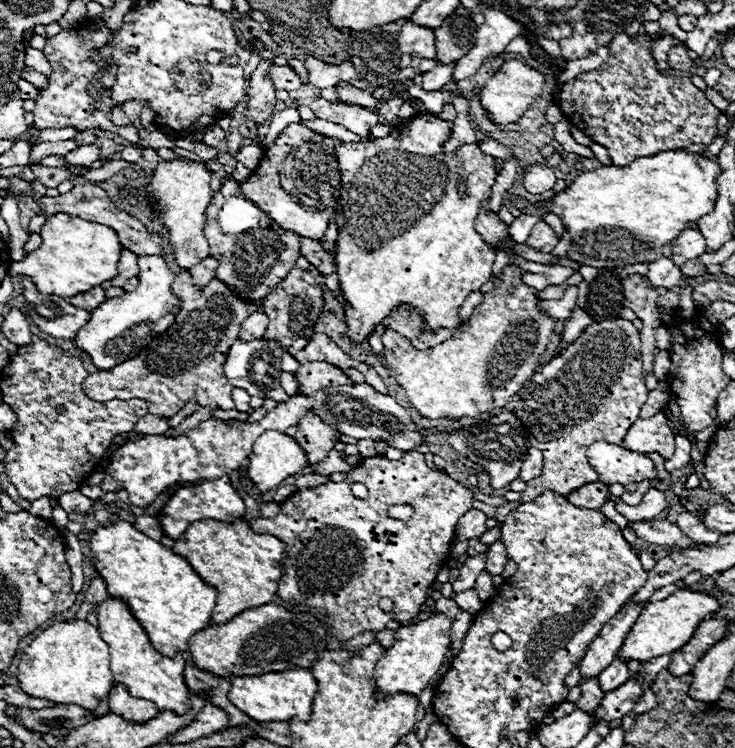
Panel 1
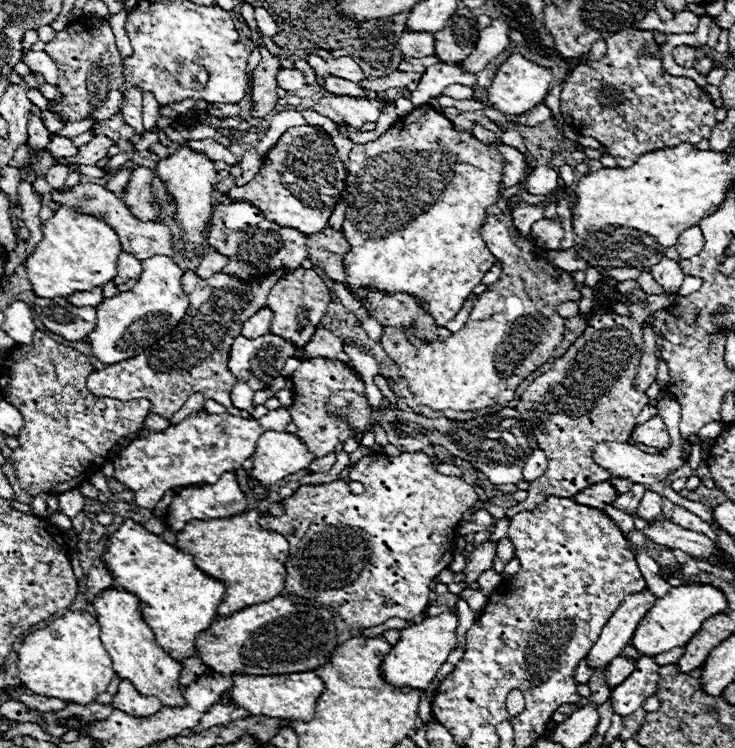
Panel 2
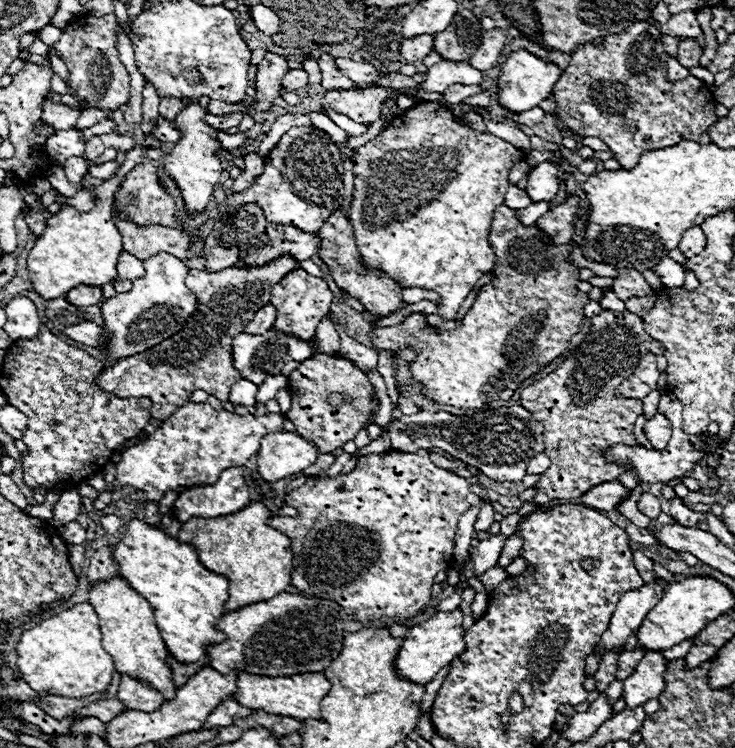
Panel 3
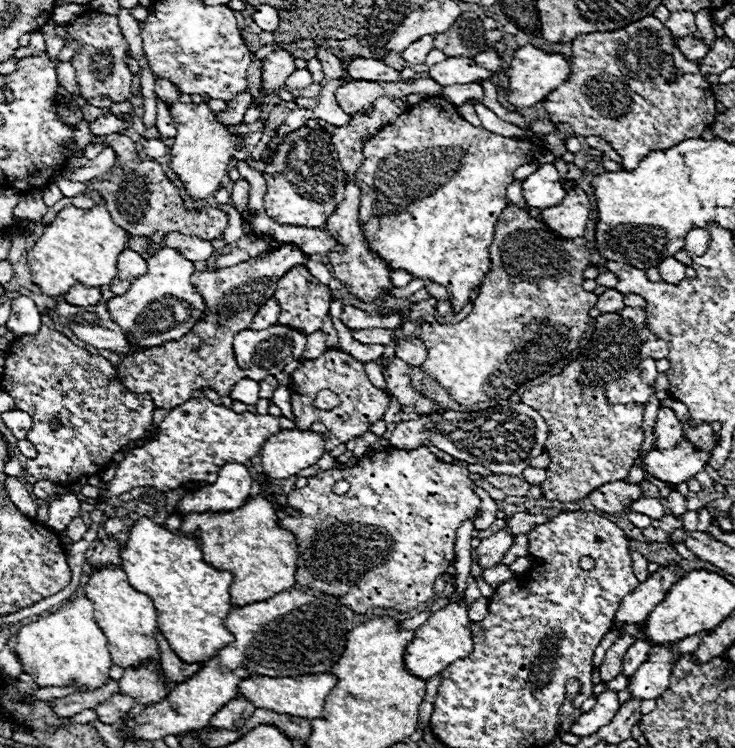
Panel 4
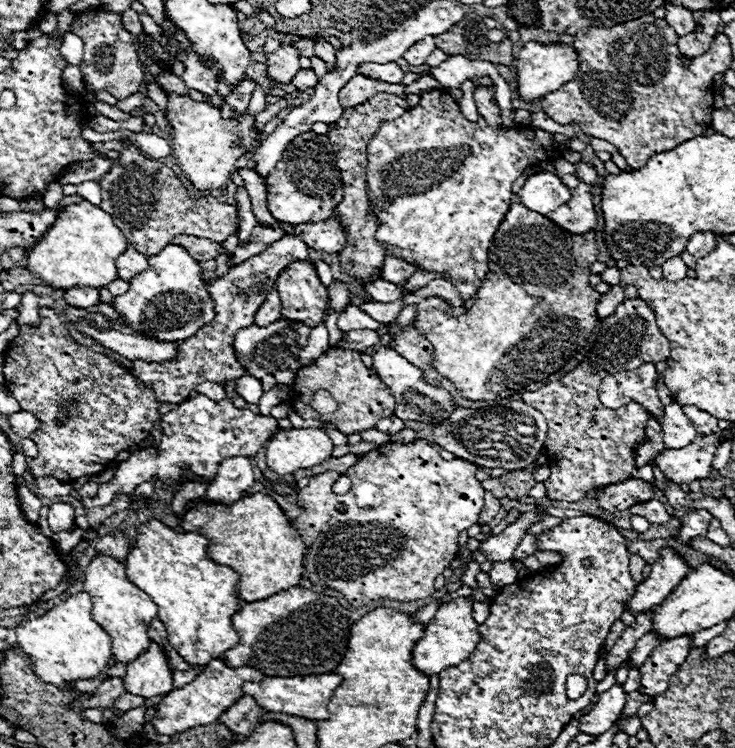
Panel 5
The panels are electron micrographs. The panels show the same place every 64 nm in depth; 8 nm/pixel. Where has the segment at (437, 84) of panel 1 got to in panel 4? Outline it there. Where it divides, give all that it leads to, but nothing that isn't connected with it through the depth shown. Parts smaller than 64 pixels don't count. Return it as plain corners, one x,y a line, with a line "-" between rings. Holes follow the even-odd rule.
456,56
456,58
446,58
440,64
434,64
428,70
428,76
436,80
442,88
446,88
452,84
470,84
470,82
486,80
486,78
492,78
494,72
474,64
474,60
470,58

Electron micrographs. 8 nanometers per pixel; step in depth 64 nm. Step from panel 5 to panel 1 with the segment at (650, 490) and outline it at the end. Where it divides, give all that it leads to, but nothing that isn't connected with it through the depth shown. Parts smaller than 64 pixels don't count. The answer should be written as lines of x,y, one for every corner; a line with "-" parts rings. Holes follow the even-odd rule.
602,482
596,484
584,484
584,488
578,488
576,492
566,496
570,504
578,506
578,508
594,508
600,510
602,504
606,504
608,496
608,486

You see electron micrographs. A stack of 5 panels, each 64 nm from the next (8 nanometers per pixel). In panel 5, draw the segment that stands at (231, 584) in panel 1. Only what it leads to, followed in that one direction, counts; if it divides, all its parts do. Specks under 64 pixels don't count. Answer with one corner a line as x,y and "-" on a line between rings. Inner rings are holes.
262,492
244,494
234,504
198,502
182,516
182,530
198,532
210,540
208,556
240,572
238,592
246,602
264,600
280,590
298,586
304,572
304,542
278,502

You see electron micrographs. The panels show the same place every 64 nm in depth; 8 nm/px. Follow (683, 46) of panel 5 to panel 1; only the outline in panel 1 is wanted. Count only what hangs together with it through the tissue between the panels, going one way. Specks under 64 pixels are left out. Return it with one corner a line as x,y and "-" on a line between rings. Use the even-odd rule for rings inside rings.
674,46
670,50
670,54
668,54
668,62
678,72
690,72
692,66
694,66
694,62
690,60
690,56
688,56
688,52
686,52
684,46

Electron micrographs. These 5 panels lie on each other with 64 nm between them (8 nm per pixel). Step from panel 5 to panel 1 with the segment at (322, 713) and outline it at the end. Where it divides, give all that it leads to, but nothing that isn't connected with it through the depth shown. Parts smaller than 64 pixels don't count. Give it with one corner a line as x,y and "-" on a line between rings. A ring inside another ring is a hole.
296,668
292,672
268,672
268,674
252,676
230,676
232,688
228,692
228,700
242,710
252,720
272,720
286,722
294,716
300,720
308,720
312,714
314,694
318,692
318,684
308,670

